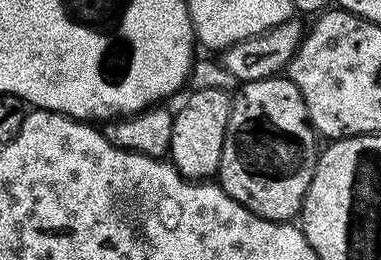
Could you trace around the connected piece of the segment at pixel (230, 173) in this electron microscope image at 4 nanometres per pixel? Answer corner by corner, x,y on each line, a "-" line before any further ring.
279,74
242,84
233,101
217,183
252,214
265,220
293,221
301,213
320,155
304,98
290,79

